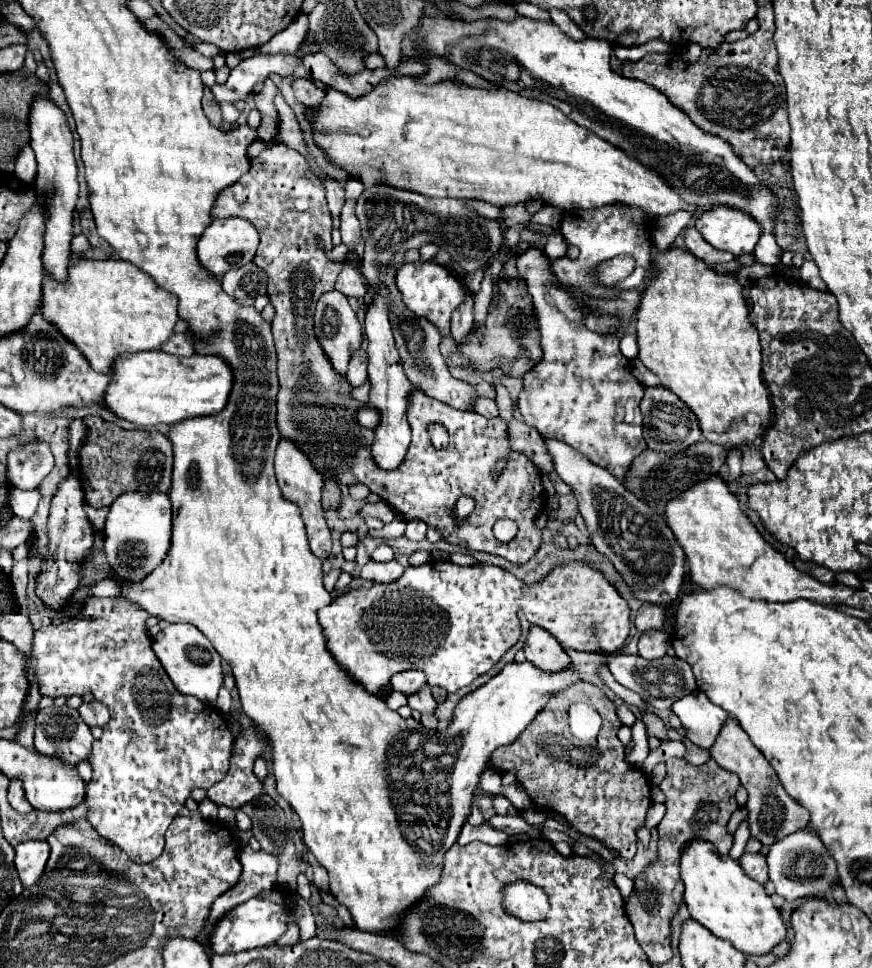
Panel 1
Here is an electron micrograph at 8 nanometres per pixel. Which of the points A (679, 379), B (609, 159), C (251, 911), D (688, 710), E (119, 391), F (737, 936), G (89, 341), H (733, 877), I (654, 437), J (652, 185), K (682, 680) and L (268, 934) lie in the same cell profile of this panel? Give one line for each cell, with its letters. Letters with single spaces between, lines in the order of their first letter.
A
B J
C L
D
E
F H
G
I
K

